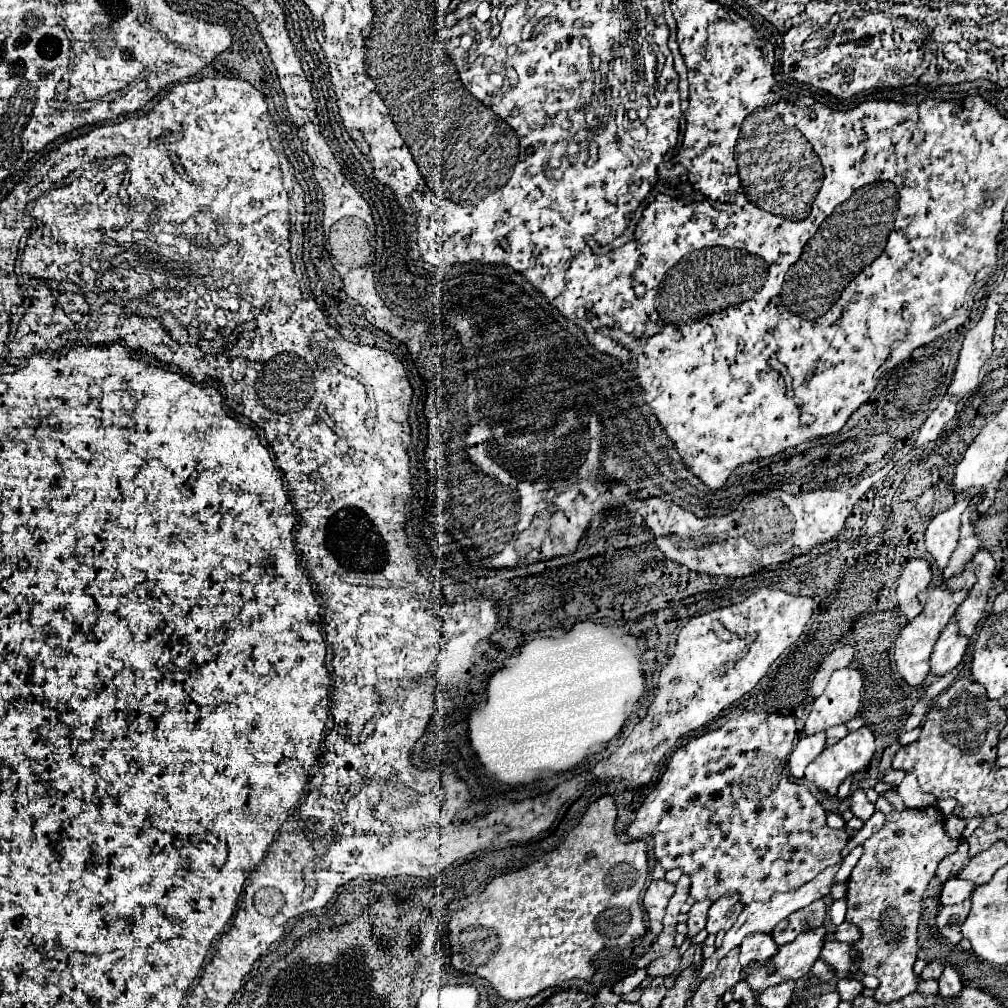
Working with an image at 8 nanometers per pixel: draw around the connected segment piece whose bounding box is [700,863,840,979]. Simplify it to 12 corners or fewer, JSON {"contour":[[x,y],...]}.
{"contour":[[840,863],[796,891],[750,903],[704,959],[700,977],[754,931],[770,933],[790,913],[828,895]]}

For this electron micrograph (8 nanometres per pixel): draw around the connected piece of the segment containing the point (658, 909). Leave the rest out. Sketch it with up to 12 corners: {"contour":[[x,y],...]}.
{"contour":[[652,881],[644,893],[650,921],[662,921],[674,885]]}

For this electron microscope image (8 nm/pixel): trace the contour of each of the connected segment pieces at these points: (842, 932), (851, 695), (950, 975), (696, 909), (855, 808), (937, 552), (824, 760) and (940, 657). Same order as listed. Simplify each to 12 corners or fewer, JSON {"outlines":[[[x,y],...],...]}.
{"outlines":[[[852,923],[838,925],[834,939],[854,943],[860,937]],[[858,669],[832,673],[804,733],[842,725],[860,709]],[[946,965],[940,977],[940,997],[958,997],[962,991],[956,969]],[[698,901],[688,911],[688,937],[705,928],[712,901]],[[862,789],[850,793],[850,811],[868,821],[874,805]],[[966,501],[938,513],[924,535],[944,569],[958,541]],[[864,725],[826,747],[806,767],[806,779],[836,795],[848,775],[874,755]],[[950,621],[934,645],[930,673],[942,677],[962,661],[968,639]]]}

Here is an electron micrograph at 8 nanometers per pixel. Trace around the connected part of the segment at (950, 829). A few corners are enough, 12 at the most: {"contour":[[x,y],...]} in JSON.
{"contour":[[957,815],[946,817],[948,837],[960,839],[966,821]]}

